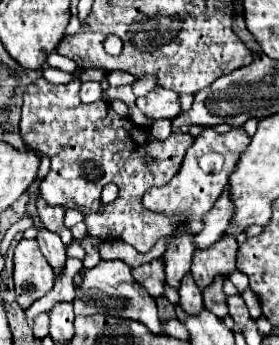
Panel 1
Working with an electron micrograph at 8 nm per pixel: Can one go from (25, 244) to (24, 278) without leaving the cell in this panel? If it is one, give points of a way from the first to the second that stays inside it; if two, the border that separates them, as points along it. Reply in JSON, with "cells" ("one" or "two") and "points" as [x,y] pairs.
{"cells":"one","points":[[26,261]]}

